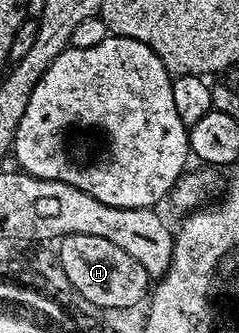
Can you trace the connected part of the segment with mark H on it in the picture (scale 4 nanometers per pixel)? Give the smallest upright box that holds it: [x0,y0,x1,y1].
[57,234,149,309]

